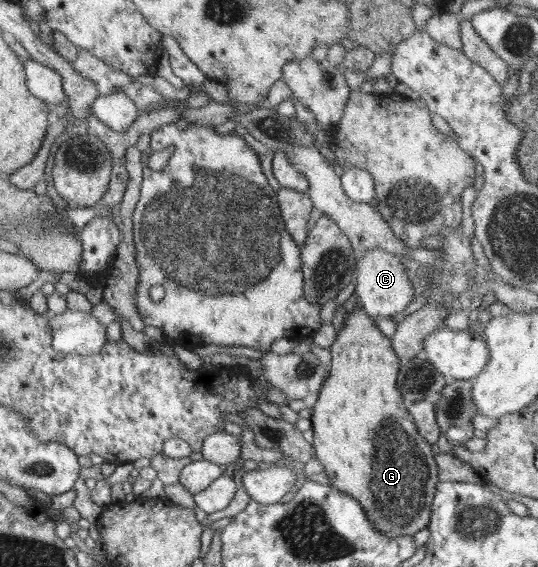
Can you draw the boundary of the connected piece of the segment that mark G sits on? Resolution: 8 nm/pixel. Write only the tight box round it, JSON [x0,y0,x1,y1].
[310,305,439,538]

